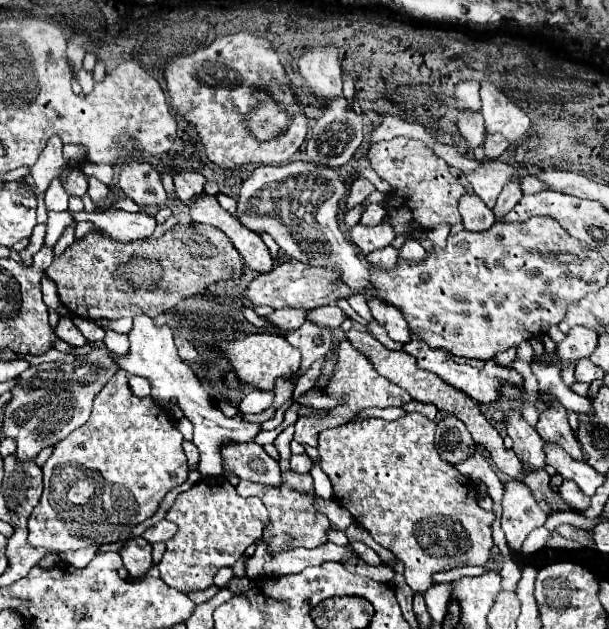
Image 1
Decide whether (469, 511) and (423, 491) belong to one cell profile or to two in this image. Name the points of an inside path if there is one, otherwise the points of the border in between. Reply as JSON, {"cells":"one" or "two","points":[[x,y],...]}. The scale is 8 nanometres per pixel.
{"cells":"one","points":[[438,503]]}

